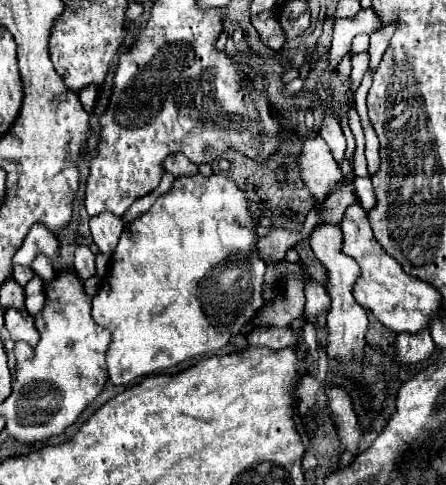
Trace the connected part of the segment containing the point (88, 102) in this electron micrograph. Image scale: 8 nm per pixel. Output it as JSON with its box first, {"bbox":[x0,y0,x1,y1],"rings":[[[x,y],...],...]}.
{"bbox":[79,87,97,113],"rings":[[[85,87],[83,91],[79,91],[79,101],[83,103],[83,109],[85,109],[87,113],[93,111],[95,97],[97,97],[97,87]]]}

